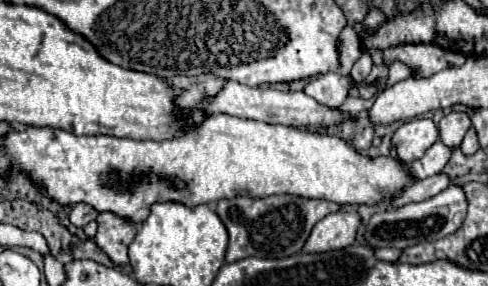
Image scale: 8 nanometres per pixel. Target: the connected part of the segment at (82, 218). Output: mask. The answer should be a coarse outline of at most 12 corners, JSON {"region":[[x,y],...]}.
{"region":[[87,203],[73,205],[69,215],[75,227],[85,227],[97,217]]}

